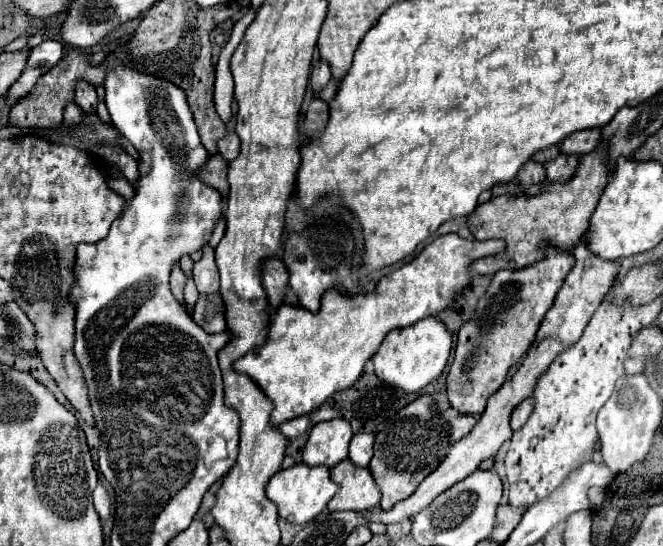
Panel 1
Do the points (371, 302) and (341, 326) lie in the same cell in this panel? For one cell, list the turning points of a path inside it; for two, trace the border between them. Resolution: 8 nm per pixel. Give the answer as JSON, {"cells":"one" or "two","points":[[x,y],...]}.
{"cells":"one","points":[[345,309]]}

